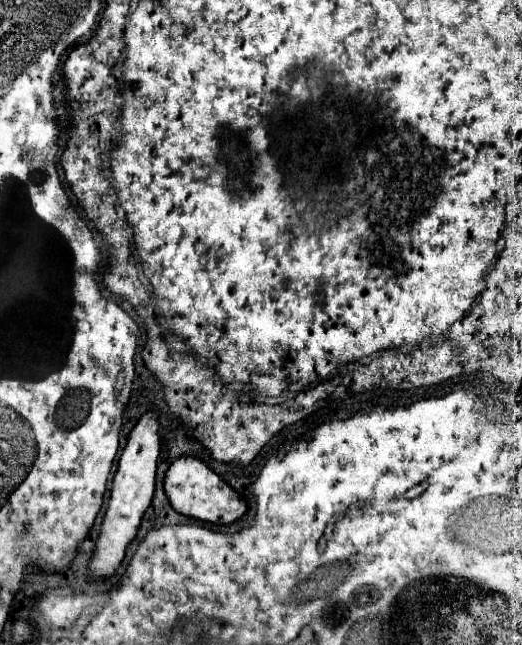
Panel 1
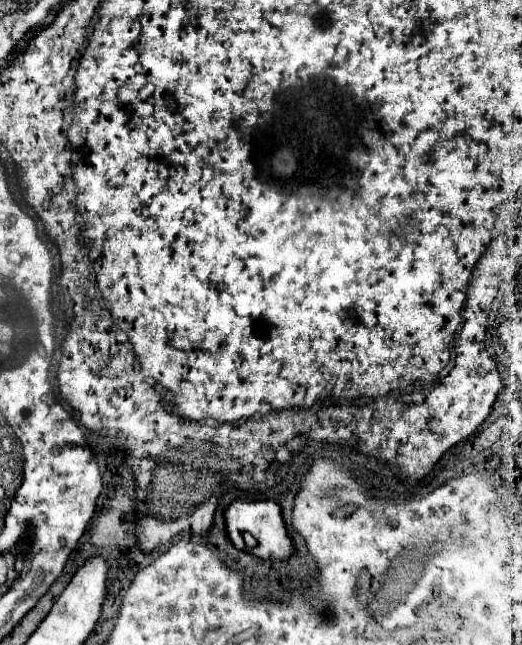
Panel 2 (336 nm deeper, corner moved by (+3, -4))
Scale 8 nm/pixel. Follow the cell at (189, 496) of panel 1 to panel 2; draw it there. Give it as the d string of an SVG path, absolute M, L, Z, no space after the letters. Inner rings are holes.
M232 501L226 511L224 511L224 521L226 521L226 531L230 541L238 547L238 549L246 549L246 541L244 541L244 533L250 533L256 539L256 555L262 559L286 559L292 553L292 541L286 533L284 521L282 521L282 513L280 507L274 501Z

